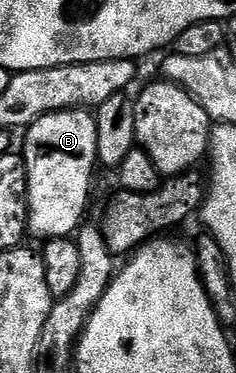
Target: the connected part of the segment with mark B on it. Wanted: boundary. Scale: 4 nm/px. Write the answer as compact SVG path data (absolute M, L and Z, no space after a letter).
M89 110L54 111L40 117L25 128L26 151L26 198L30 205L28 231L31 236L49 241L73 236L83 226L82 214L86 211L86 202L90 199L90 178L98 163L98 121Z

